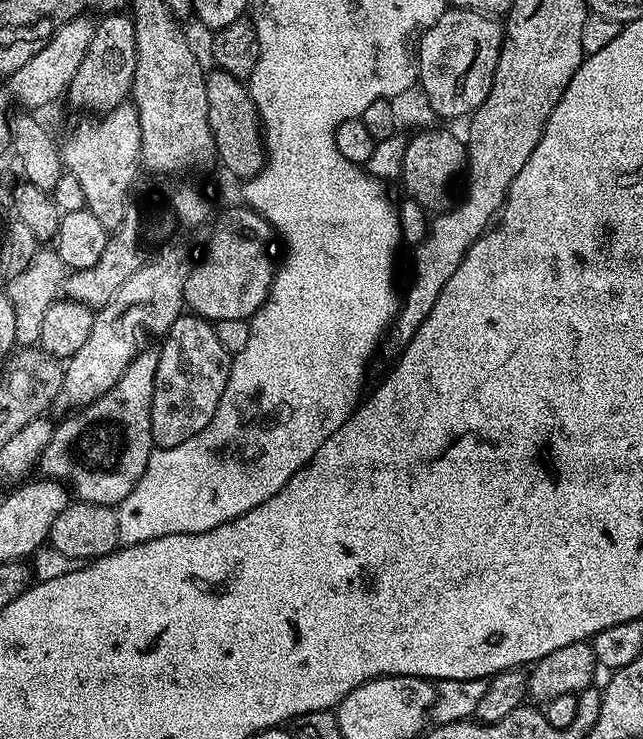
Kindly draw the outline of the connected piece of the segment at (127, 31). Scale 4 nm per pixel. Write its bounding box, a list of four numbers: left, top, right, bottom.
[66,11,136,114]

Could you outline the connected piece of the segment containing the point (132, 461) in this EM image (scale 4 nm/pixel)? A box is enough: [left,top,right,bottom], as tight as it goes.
[38,347,159,506]

